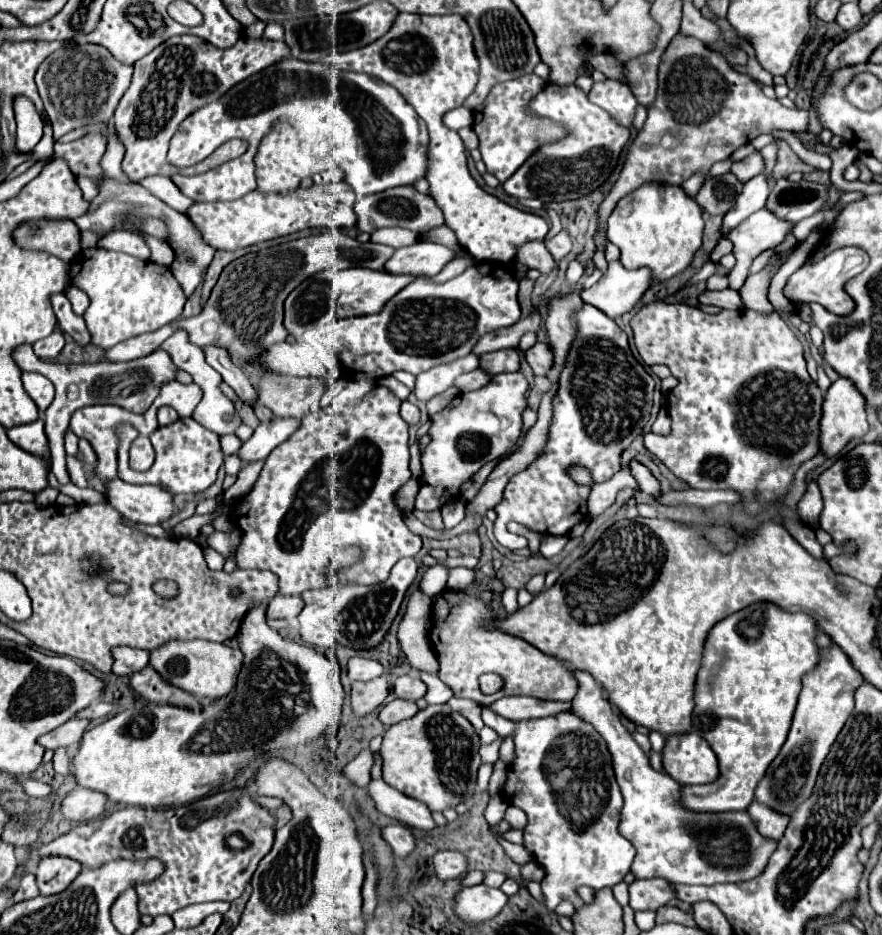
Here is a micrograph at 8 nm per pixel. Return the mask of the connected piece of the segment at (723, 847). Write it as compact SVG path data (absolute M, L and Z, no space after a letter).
M584 671L572 673L578 681L578 693L572 699L572 713L590 723L604 737L608 751L612 753L616 781L624 797L620 833L636 849L632 863L632 873L636 879L660 877L670 879L670 883L684 885L718 885L758 877L760 871L764 871L768 857L776 849L776 843L764 839L756 831L746 811L700 815L680 807L680 803L676 803L680 785L670 775L658 773L650 767L648 757L632 739L630 731L626 731L594 677Z

